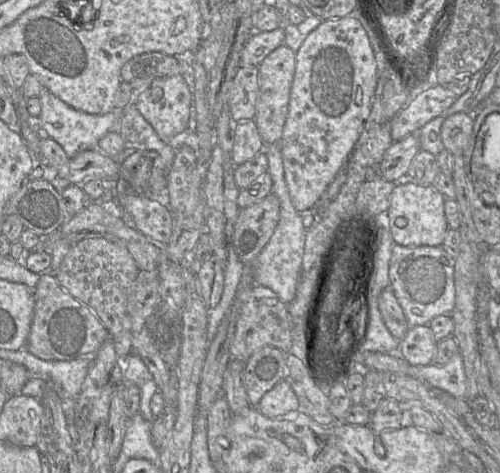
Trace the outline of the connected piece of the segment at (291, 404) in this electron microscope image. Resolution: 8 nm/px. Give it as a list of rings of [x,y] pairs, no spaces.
[[[281,380],[259,401],[256,408],[268,418],[299,412],[299,402],[290,385]]]

